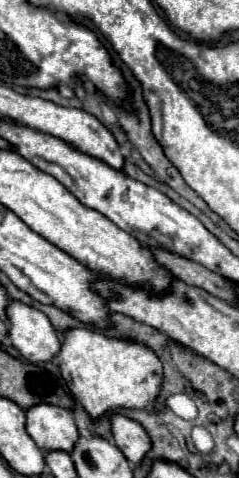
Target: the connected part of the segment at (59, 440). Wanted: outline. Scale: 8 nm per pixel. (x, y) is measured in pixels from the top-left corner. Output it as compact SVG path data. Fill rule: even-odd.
M36 404L36 408L28 408L26 410L26 430L28 434L34 438L34 442L42 448L42 450L64 450L64 452L72 452L74 442L78 440L78 428L74 424L74 418L70 414L70 410L66 408L56 408L52 404Z

